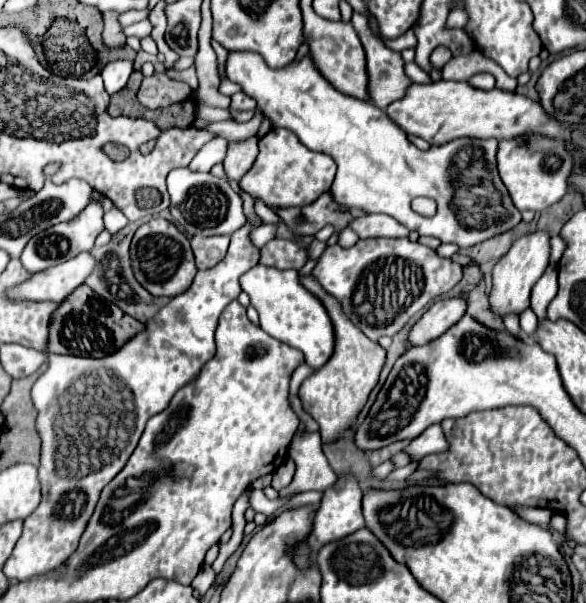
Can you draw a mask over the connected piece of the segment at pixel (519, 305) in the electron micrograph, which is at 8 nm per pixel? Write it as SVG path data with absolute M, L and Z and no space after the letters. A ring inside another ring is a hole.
M540 230L540 232L530 232L522 238L518 238L512 248L494 264L492 268L492 290L488 294L488 304L490 310L498 316L504 318L506 314L516 314L520 316L526 308L530 308L530 292L532 286L536 284L536 280L544 274L546 266L548 266L548 246L550 236Z

